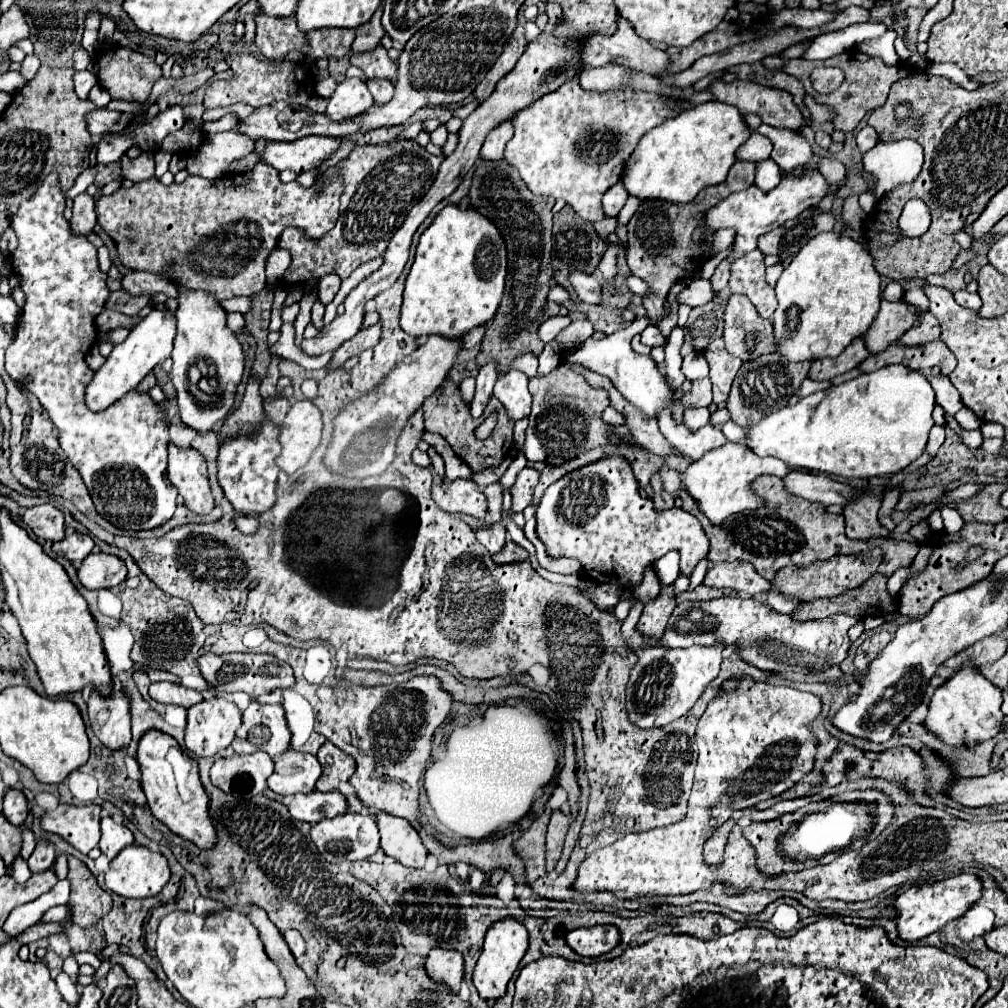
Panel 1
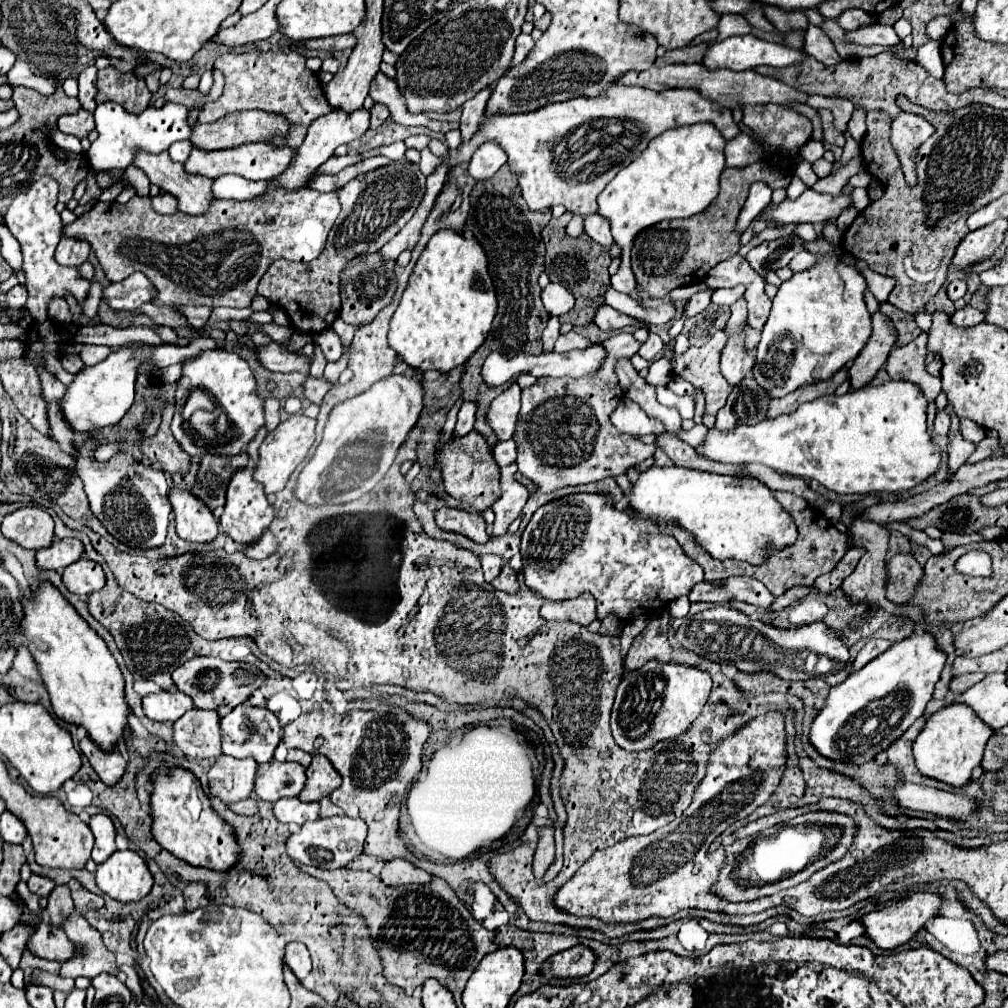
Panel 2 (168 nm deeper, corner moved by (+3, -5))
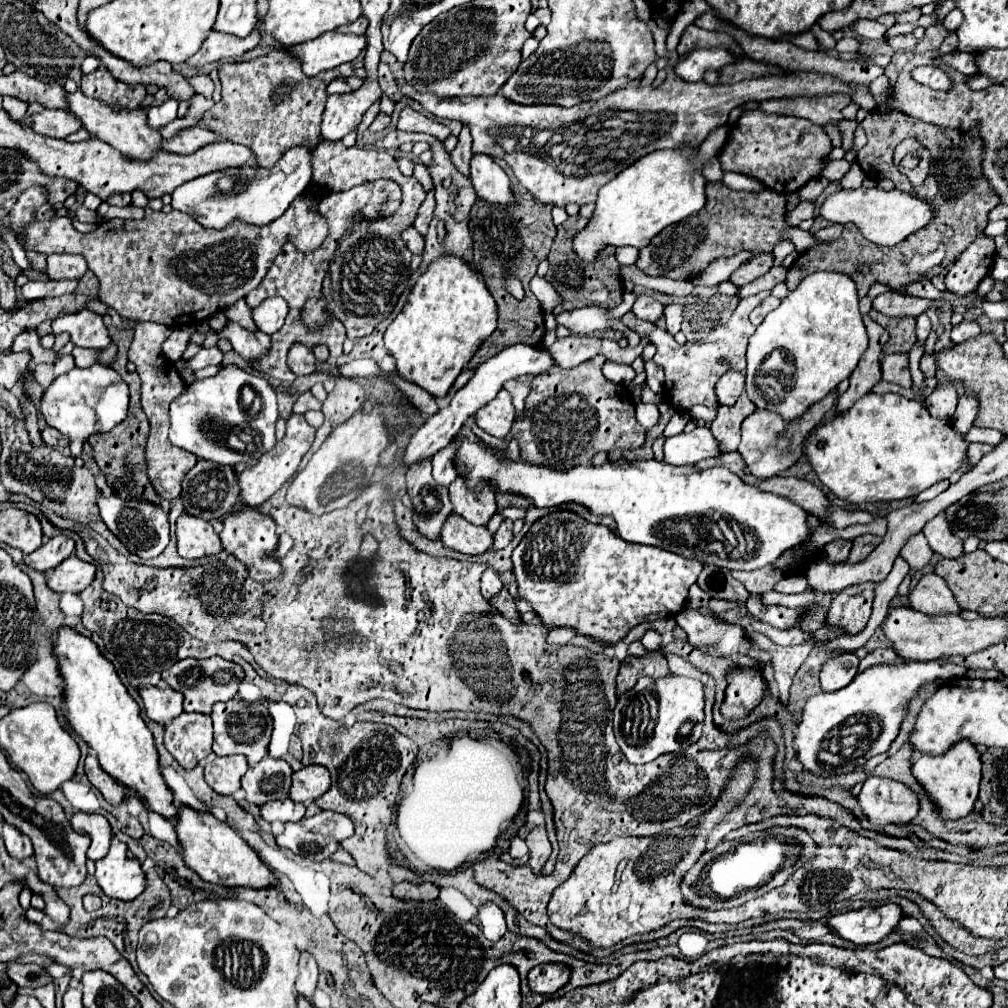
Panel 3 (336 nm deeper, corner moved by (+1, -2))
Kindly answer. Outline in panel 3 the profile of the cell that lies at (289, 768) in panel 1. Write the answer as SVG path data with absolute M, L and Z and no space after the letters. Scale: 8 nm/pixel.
M266 756L256 766L248 768L240 782L242 790L246 792L246 800L260 806L270 800L288 798L288 790L292 786L292 768L284 760Z

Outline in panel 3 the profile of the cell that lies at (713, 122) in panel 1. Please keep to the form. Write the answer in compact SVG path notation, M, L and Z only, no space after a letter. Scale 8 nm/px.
M728 124L710 132L710 136L700 144L698 150L678 148L678 150L658 150L646 154L626 170L622 170L616 178L612 178L598 192L596 210L582 232L578 232L572 240L574 252L586 262L592 264L600 250L606 246L646 246L662 228L676 224L690 214L698 214L706 204L706 180L700 174L700 166L704 160L714 158L722 144L728 138Z

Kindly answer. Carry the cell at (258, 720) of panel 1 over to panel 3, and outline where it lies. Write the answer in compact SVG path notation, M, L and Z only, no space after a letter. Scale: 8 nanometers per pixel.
M234 698L228 702L218 702L218 704L214 704L210 716L214 722L212 752L216 756L242 754L242 756L246 756L248 764L254 766L268 754L268 742L270 742L270 734L272 734L272 718L260 700L246 702L246 700Z

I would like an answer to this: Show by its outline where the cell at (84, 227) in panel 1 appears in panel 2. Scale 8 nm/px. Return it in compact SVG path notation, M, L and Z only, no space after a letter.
M64 235L58 243L54 257L60 265L78 267L88 259L88 255L90 255L90 247L88 247L88 243L84 243L84 239L68 239Z

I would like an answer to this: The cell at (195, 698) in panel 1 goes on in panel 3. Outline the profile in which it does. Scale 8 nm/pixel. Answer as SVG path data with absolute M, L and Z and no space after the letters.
M142 686L140 698L144 700L146 714L150 720L158 724L170 724L176 716L182 714L182 694L174 692L172 688L160 688L160 686Z

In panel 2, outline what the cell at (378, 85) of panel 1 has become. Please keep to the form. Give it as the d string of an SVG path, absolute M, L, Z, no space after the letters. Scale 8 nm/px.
M374 103L370 113L372 113L372 123L370 123L372 129L378 129L388 119L388 115L390 115L390 111L382 103Z

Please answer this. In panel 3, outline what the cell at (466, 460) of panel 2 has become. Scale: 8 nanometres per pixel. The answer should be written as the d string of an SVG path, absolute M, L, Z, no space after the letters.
M458 476L448 490L450 490L450 502L454 506L454 514L466 518L476 526L486 526L498 510L494 492L490 488L484 486L480 492L474 492L466 486L466 480L462 480L462 476Z

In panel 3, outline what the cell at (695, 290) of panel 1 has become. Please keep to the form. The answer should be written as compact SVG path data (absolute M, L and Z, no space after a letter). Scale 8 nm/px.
M644 294L638 296L636 302L634 302L634 306L632 306L632 312L636 314L636 318L648 320L648 322L656 322L658 316L662 314L662 310L664 310L664 306L656 298L644 296Z

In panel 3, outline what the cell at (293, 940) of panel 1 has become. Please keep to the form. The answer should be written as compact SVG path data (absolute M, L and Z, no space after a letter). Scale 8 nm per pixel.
M304 952L300 956L300 976L296 980L296 992L302 998L312 1000L314 990L316 990L316 982L318 982L318 966L316 966L314 958L308 952Z

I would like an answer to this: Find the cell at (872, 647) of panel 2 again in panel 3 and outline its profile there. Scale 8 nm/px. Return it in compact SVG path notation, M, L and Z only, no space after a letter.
M878 648L860 662L860 672L868 670L876 664L896 664L896 660L898 660L898 654L892 648Z

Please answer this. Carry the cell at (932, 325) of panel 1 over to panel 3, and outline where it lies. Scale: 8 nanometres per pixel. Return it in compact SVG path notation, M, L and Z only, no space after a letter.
M908 354L882 356L880 366L882 366L882 380L904 386L904 388L912 386L912 378L908 372Z

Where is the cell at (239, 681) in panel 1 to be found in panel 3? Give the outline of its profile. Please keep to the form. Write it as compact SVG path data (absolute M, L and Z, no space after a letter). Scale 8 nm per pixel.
M220 656L206 658L206 660L186 658L178 664L172 664L166 672L162 672L162 680L172 690L176 690L184 696L184 710L186 712L200 712L200 714L210 714L210 710L216 702L228 702L230 698L234 698L242 678L244 678L242 668L234 662L220 658Z

